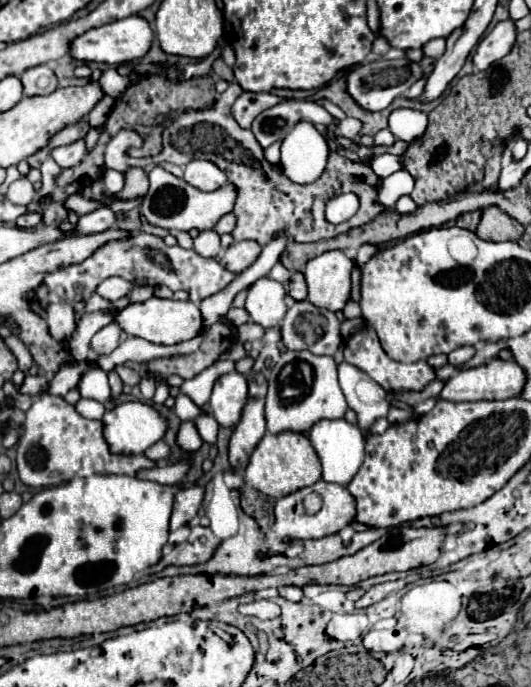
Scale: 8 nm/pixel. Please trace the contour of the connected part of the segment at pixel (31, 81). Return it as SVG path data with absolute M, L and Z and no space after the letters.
M41 64L41 66L33 66L29 70L25 70L21 74L21 82L23 82L23 92L27 96L37 96L37 94L51 94L59 80L53 72L51 66Z

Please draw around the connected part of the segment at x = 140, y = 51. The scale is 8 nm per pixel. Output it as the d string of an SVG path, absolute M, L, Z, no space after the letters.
M129 16L123 20L115 20L115 22L91 28L85 34L73 38L69 44L69 54L71 58L81 62L103 62L103 64L115 66L115 64L125 64L145 56L149 52L151 40L153 40L151 26L141 16Z

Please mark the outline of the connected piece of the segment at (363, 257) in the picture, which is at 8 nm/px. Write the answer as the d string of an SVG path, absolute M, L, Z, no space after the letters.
M363 244L357 252L355 252L355 256L353 256L353 260L355 260L355 264L357 266L363 266L373 254L377 252L377 246L371 246L371 244Z

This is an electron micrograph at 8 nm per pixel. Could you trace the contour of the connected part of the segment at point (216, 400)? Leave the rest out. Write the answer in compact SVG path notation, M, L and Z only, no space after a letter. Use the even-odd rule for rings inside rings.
M229 372L217 378L209 408L221 426L235 426L239 422L243 404L247 402L247 380L239 372Z

